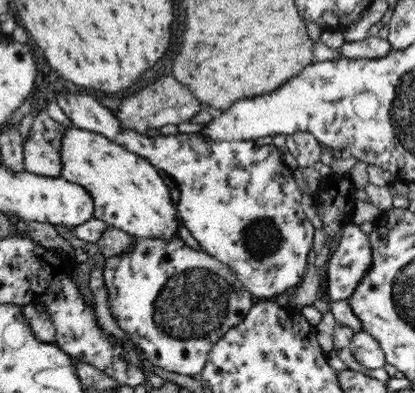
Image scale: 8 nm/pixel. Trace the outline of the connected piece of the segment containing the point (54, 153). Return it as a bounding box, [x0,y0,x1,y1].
[23,111,66,177]

